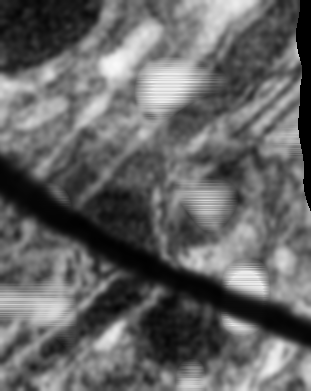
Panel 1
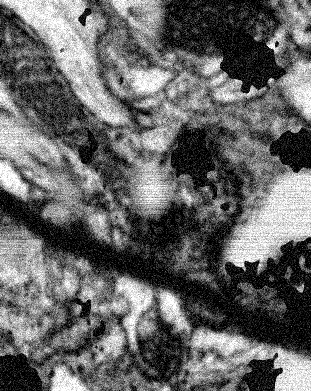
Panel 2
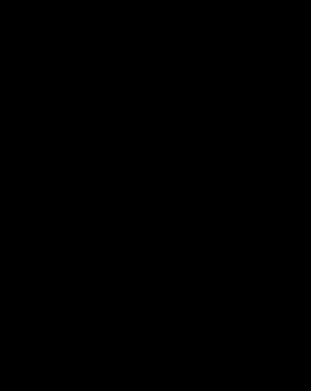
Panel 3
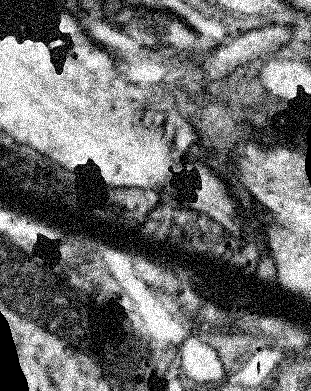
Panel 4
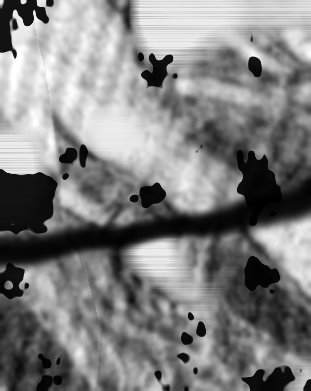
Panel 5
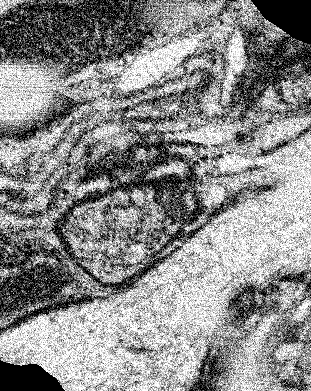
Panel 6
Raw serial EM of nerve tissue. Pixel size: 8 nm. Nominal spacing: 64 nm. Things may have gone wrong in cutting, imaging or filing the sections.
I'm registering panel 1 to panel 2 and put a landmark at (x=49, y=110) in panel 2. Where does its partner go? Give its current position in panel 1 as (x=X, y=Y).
(x=227, y=90)

